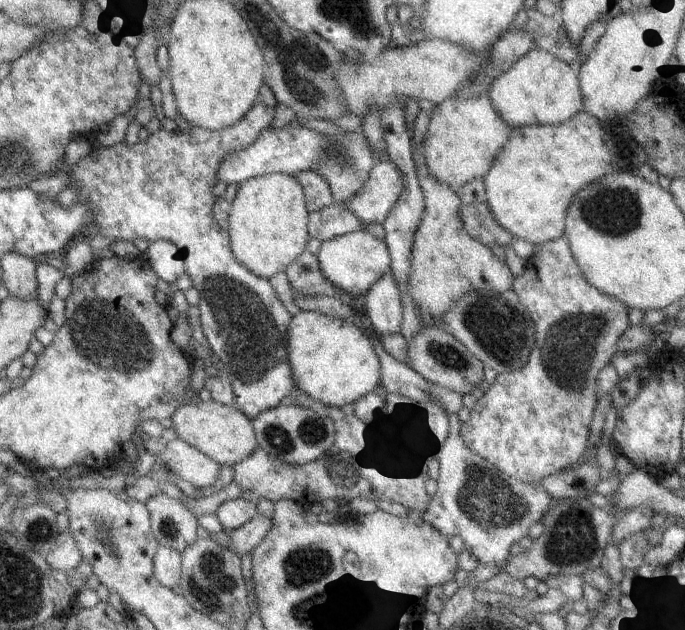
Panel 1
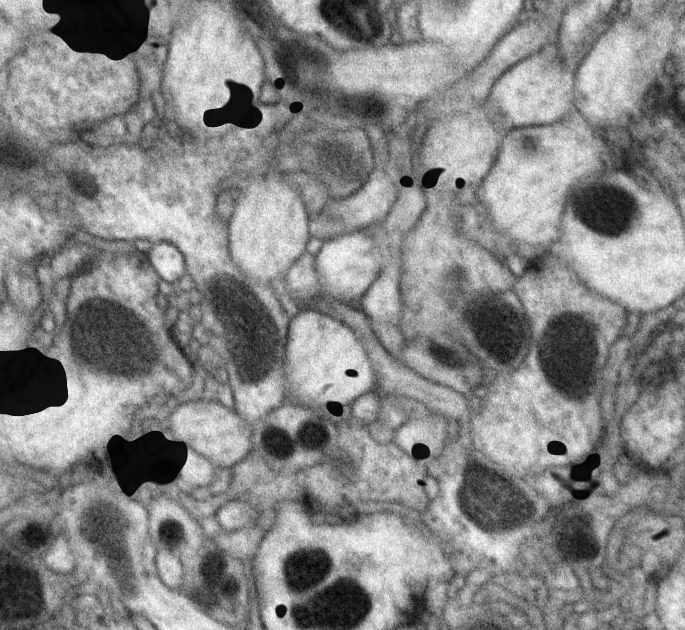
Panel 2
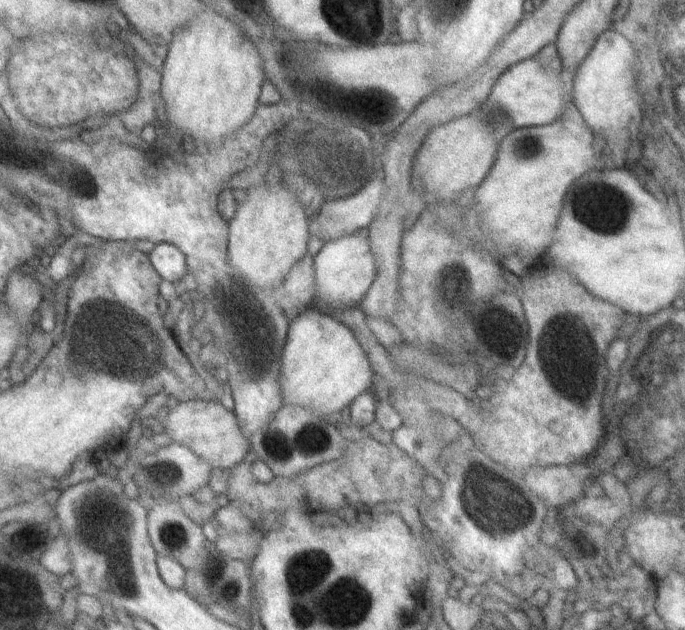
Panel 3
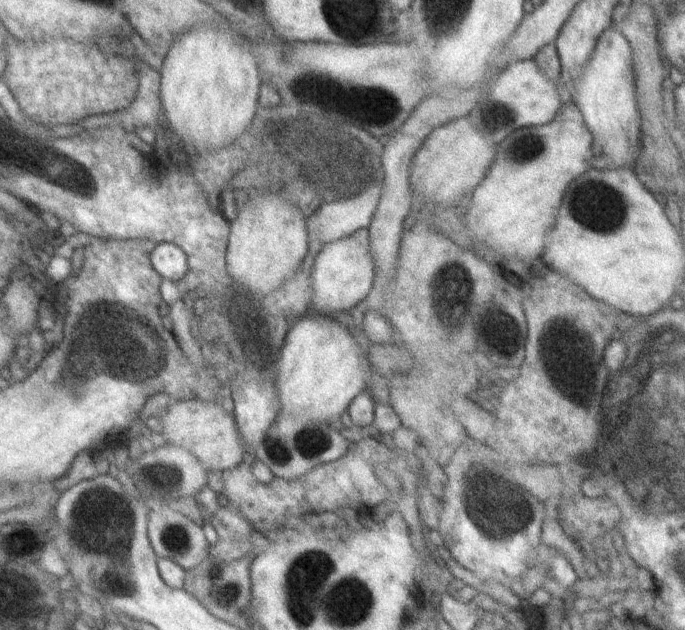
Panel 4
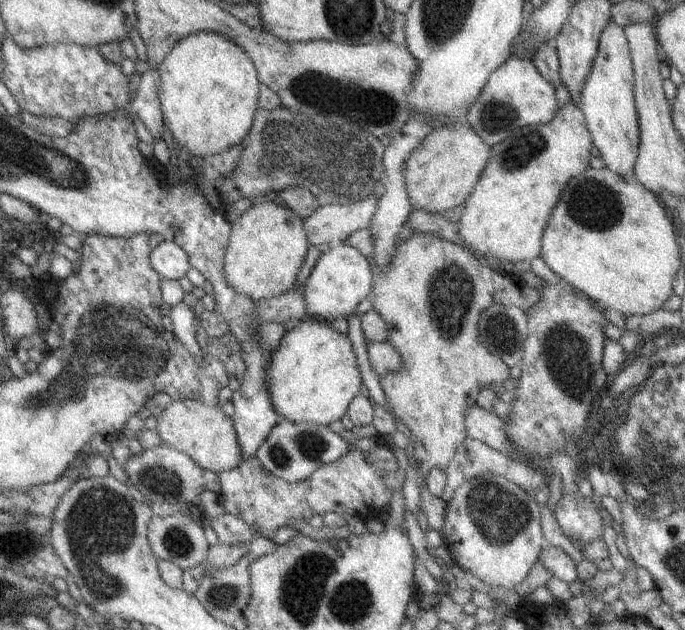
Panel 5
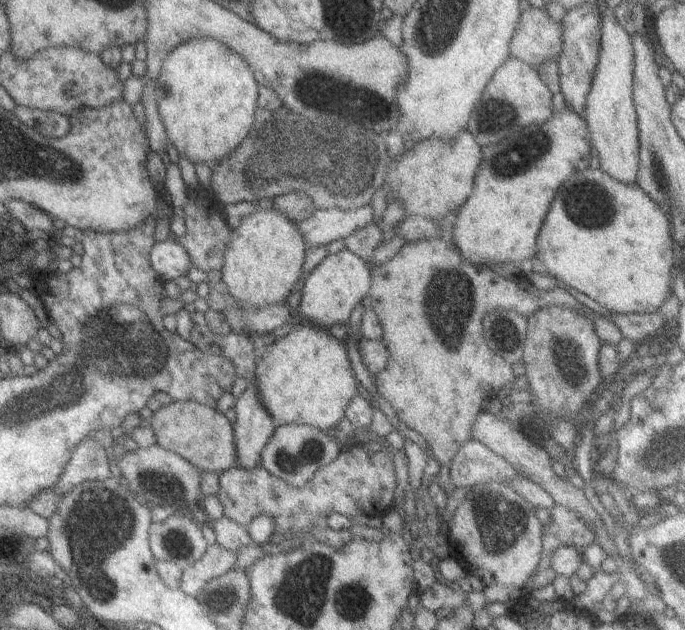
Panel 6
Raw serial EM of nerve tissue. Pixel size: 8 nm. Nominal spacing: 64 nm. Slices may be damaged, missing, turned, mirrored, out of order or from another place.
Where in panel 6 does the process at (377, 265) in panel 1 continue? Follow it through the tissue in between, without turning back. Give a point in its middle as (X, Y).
(335, 287)

